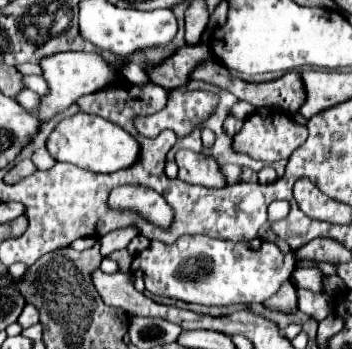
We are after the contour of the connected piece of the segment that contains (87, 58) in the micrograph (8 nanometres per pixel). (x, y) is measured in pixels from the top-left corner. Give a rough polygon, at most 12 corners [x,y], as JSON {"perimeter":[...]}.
{"perimeter":[[99,52],[39,60],[41,126],[117,76]]}

